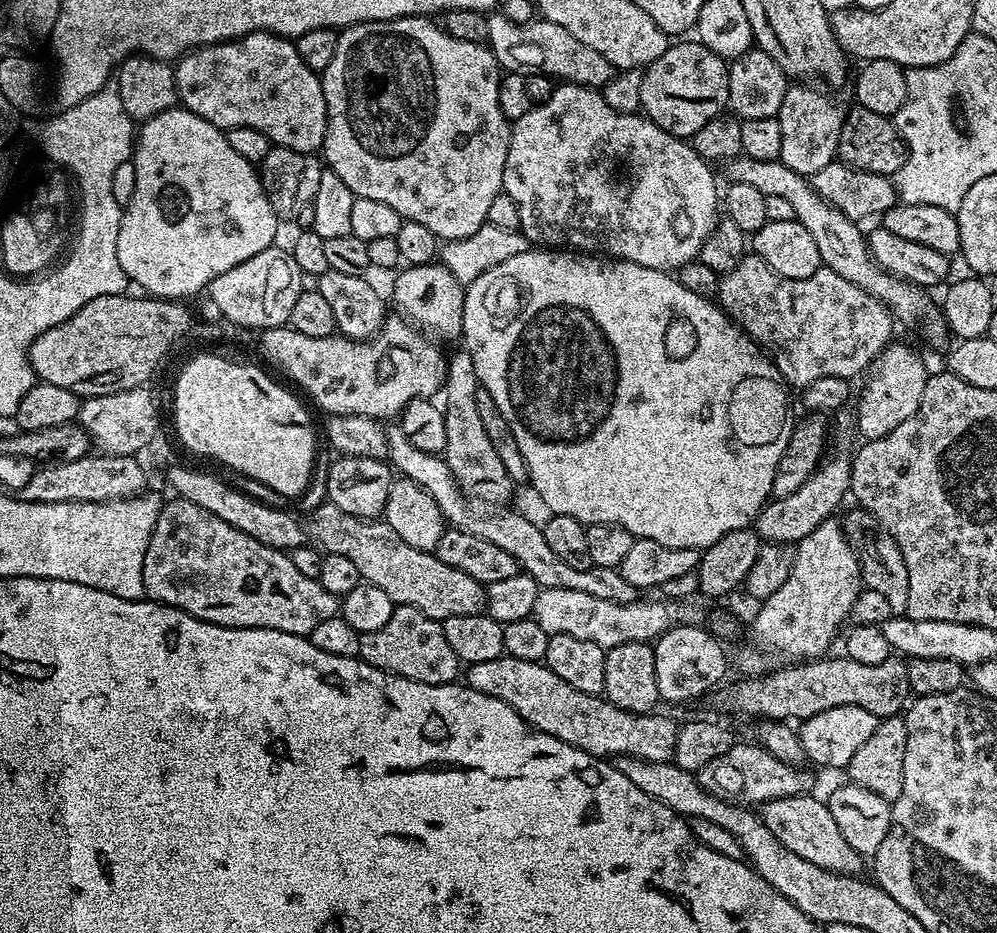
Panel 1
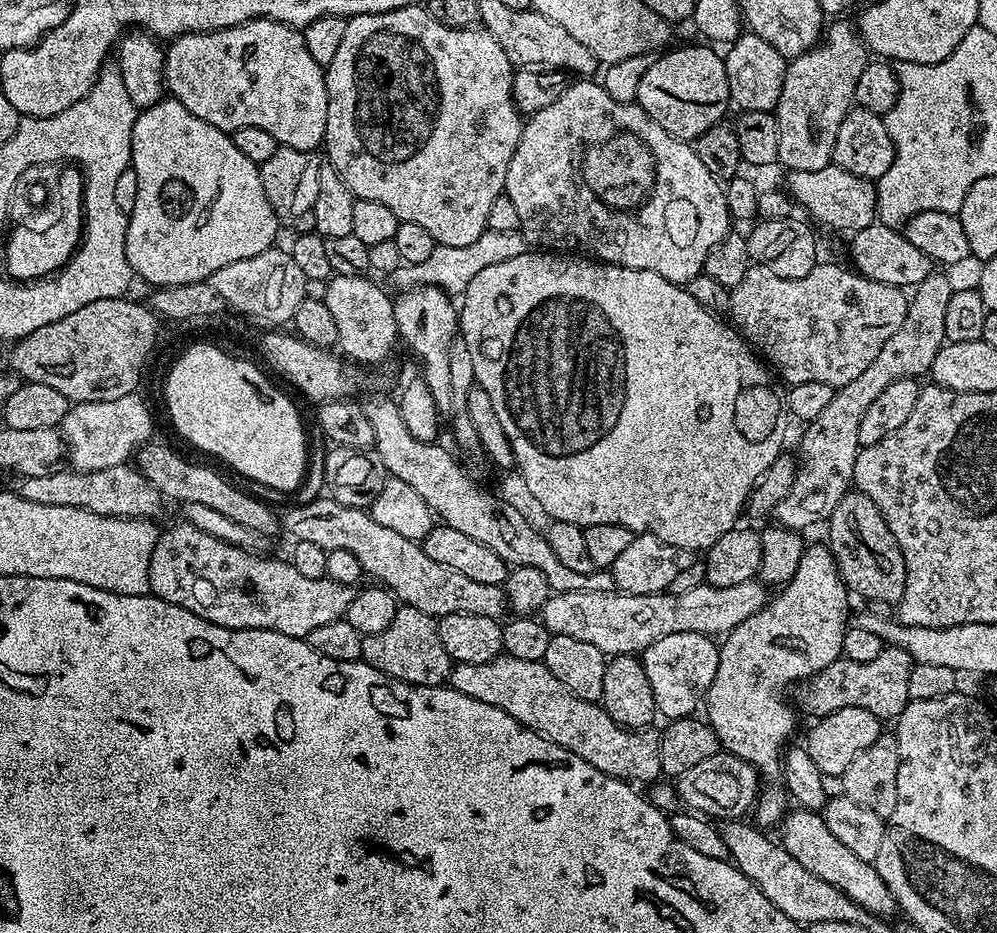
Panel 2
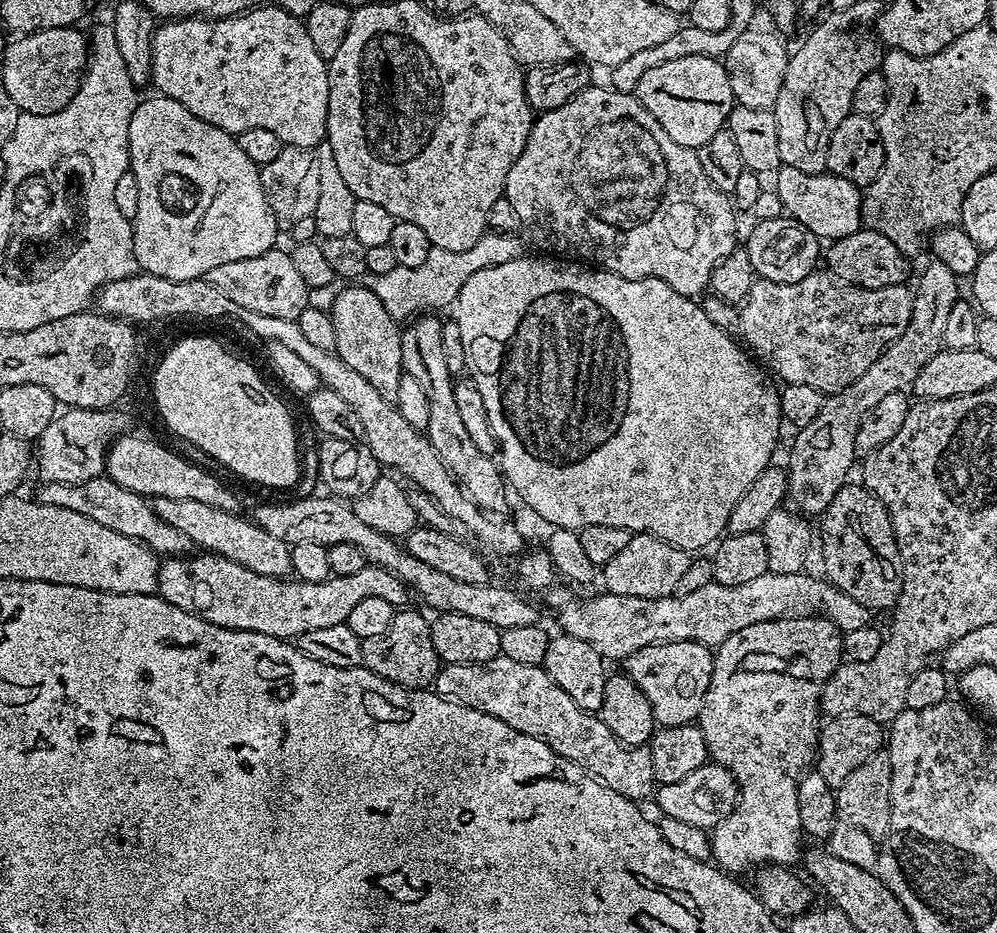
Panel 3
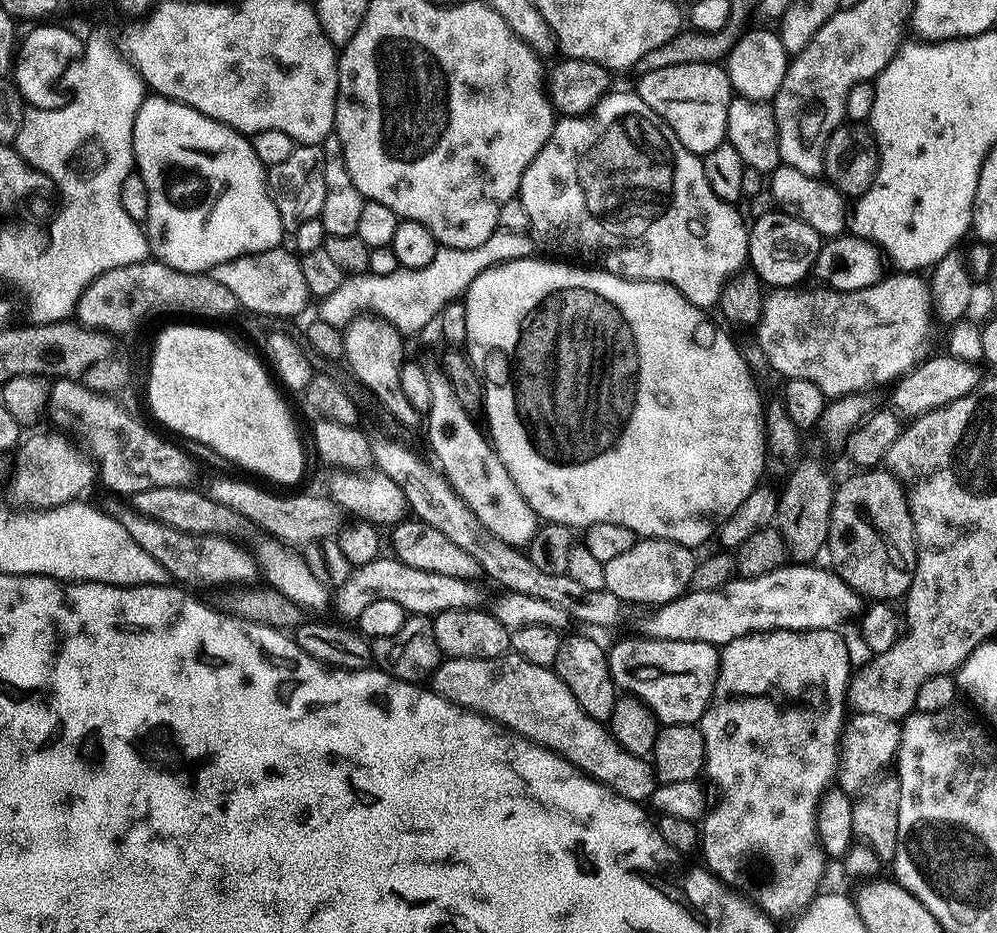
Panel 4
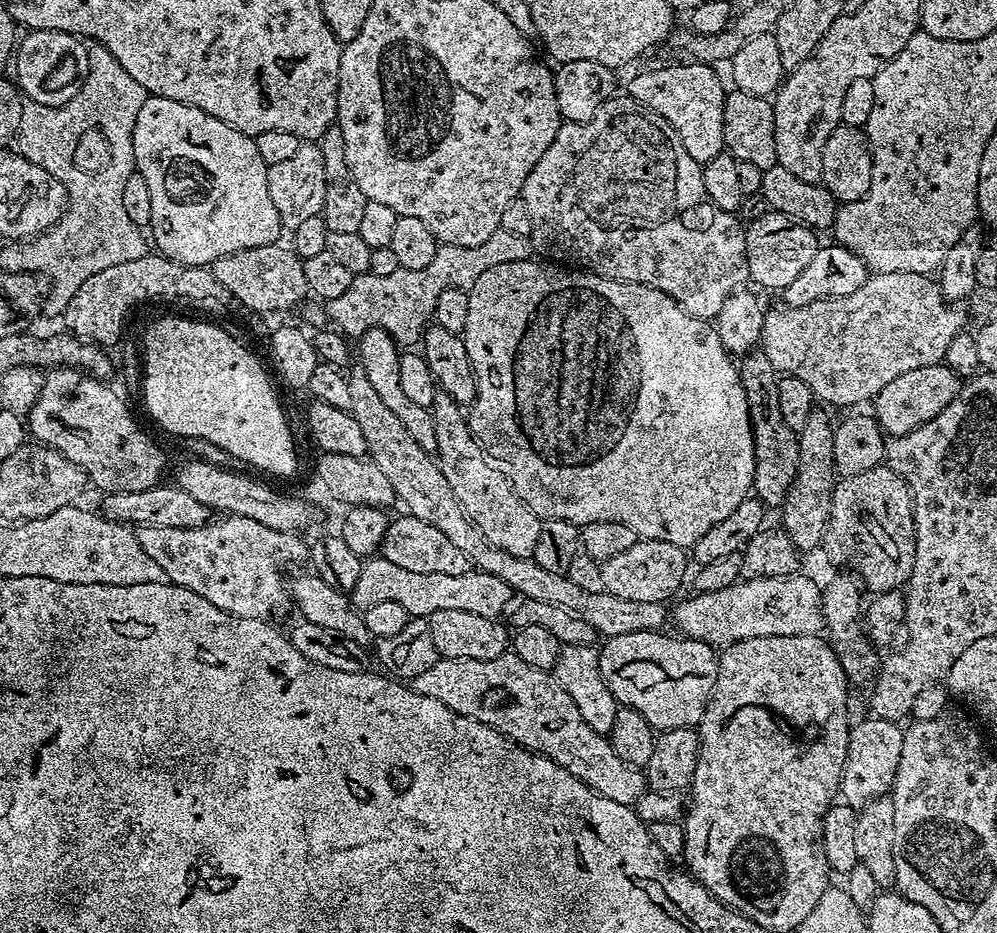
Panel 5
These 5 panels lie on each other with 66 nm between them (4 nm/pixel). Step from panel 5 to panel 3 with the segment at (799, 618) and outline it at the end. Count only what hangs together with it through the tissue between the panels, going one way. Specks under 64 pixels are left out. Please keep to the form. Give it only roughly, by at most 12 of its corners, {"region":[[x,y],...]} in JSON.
{"region":[[827,579],[742,586],[559,609],[559,631],[623,662],[651,644],[719,646],[754,622],[819,610],[841,633],[873,613]]}

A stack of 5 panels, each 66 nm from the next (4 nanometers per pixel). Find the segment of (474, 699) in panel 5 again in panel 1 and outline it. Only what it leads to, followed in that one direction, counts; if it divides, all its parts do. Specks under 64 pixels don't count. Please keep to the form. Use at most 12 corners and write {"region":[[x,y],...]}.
{"region":[[510,655],[468,687],[586,754],[671,761],[677,721],[632,713]]}

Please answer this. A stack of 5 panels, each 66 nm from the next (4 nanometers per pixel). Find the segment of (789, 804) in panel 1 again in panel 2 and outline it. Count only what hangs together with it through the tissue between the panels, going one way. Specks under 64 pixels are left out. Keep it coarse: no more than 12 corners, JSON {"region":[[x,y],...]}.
{"region":[[801,806],[782,843],[810,874],[838,886],[873,916],[898,905],[875,863]]}

